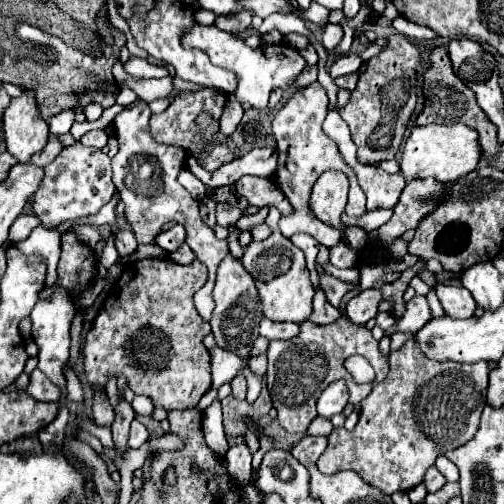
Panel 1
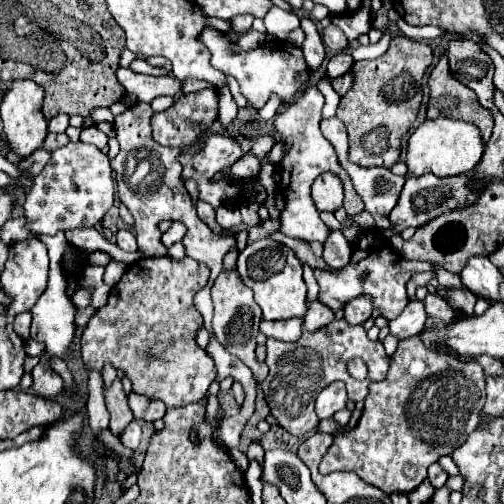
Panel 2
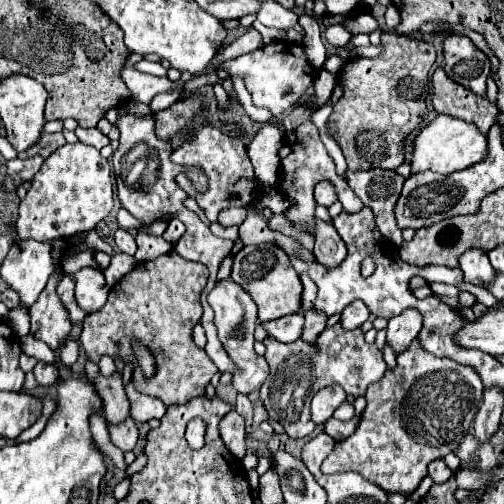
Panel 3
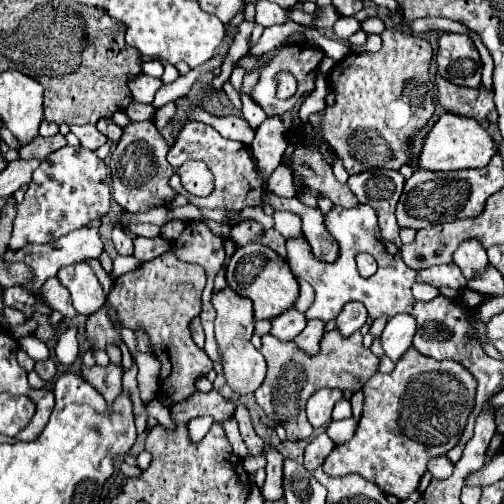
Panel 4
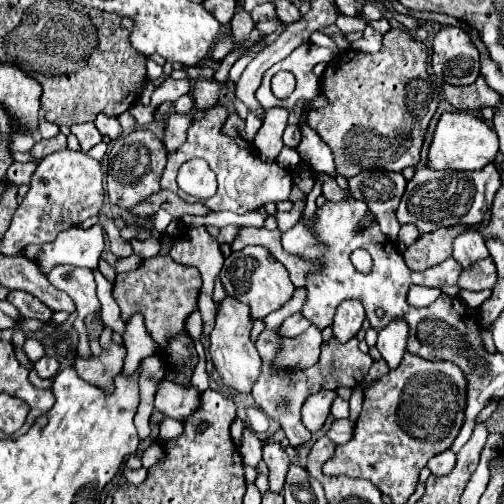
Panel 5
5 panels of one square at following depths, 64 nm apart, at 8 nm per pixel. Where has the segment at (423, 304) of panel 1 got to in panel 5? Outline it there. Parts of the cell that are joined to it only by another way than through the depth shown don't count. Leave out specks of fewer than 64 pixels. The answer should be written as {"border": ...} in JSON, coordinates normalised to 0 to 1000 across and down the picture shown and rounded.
{"border":[[[778,635],[770,651],[754,655],[746,687],[758,710],[770,718],[770,726],[786,730],[806,698],[806,683],[810,683],[810,643],[802,643],[802,635]]]}

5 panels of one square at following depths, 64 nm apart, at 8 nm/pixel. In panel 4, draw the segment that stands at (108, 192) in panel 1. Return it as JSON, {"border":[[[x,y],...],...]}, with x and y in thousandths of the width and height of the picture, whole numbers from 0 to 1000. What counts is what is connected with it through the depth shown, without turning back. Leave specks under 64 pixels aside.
{"border":[[[127,290],[127,294],[95,306],[91,317],[83,317],[79,333],[67,341],[63,361],[52,377],[52,393],[44,405],[36,405],[28,456],[24,456],[16,492],[36,496],[36,492],[48,492],[56,480],[91,484],[91,480],[115,476],[119,468],[127,468],[151,452],[167,452],[183,437],[210,429],[218,417],[218,401],[222,401],[222,381],[218,381],[218,345],[214,345],[210,321],[198,317],[187,298],[175,298],[167,290]]]}

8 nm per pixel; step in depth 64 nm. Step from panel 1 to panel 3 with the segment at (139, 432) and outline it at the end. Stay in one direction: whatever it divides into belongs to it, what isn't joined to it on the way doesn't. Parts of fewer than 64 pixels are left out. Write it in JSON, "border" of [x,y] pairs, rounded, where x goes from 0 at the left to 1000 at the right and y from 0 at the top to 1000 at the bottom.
{"border":[[[258,829],[242,841],[230,841],[230,845],[214,845],[218,853],[218,869],[222,869],[222,881],[230,881],[238,893],[266,893],[270,877],[274,877],[274,845],[270,837]]]}

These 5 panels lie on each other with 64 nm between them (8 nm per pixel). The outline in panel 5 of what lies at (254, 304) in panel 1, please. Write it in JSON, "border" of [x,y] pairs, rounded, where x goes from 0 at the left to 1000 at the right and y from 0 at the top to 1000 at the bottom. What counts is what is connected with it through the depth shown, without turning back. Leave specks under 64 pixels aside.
{"border":[[[448,587],[433,603],[429,647],[417,663],[417,702],[425,714],[425,730],[433,734],[444,766],[452,766],[468,778],[484,778],[484,782],[492,782],[500,774],[500,766],[508,762],[516,734],[520,734],[520,718],[508,698],[508,687],[496,679],[500,647],[504,647],[504,635],[492,619],[492,607],[476,603],[476,595],[460,595],[456,587]]]}

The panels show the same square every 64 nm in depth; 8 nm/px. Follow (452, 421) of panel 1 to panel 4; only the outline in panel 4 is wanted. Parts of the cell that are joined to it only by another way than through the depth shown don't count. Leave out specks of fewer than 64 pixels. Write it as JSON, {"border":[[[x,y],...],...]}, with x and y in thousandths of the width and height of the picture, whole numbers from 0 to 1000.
{"border":[[[810,690],[810,698],[802,698],[802,706],[790,714],[782,738],[746,742],[730,754],[730,762],[722,762],[718,778],[722,817],[710,837],[706,861],[690,877],[663,885],[639,929],[655,944],[710,937],[730,956],[742,956],[762,980],[782,980],[794,992],[806,992],[817,976],[825,976],[833,948],[845,937],[849,913],[889,901],[913,877],[921,845],[944,798],[944,750],[917,722],[869,718],[825,698],[821,690]]]}

